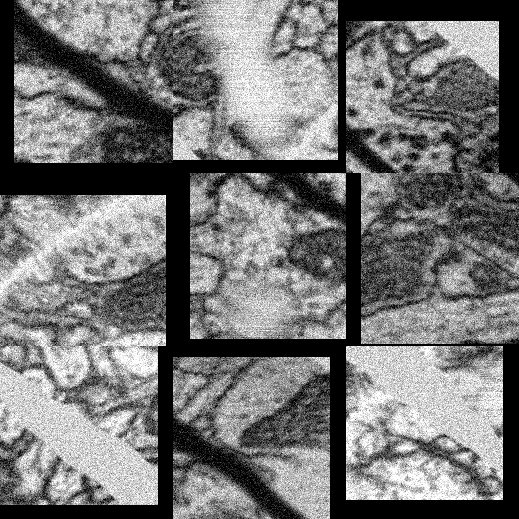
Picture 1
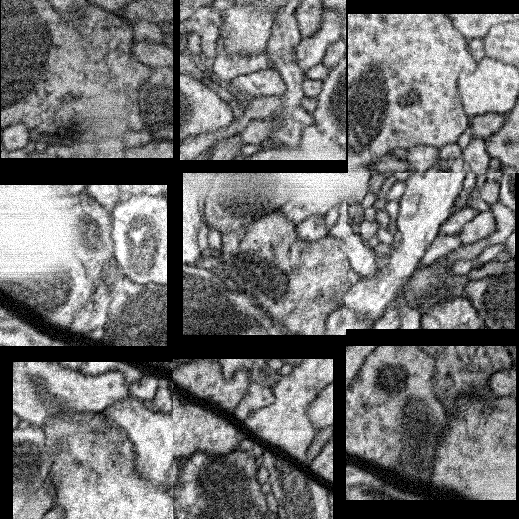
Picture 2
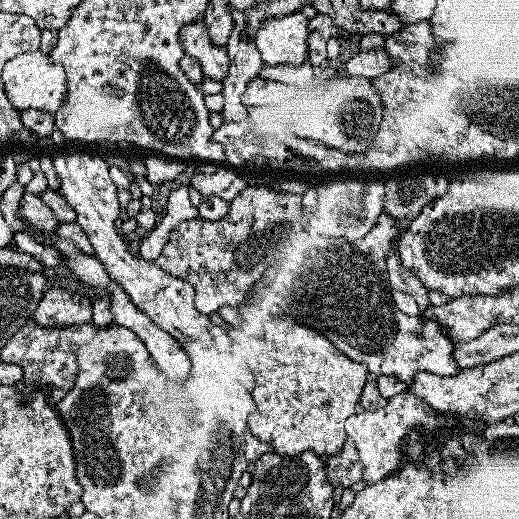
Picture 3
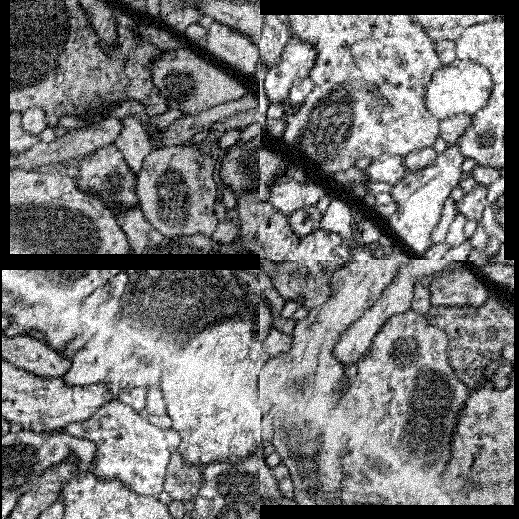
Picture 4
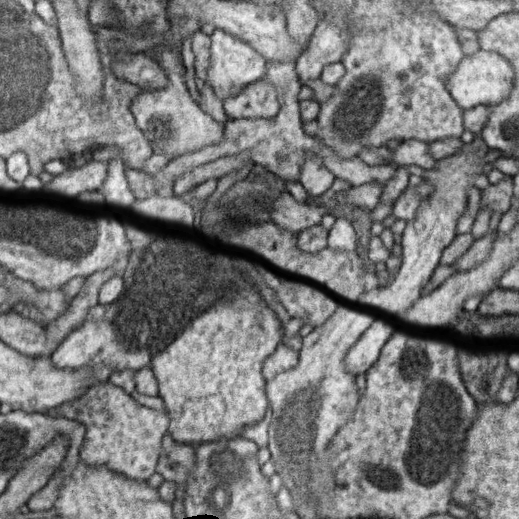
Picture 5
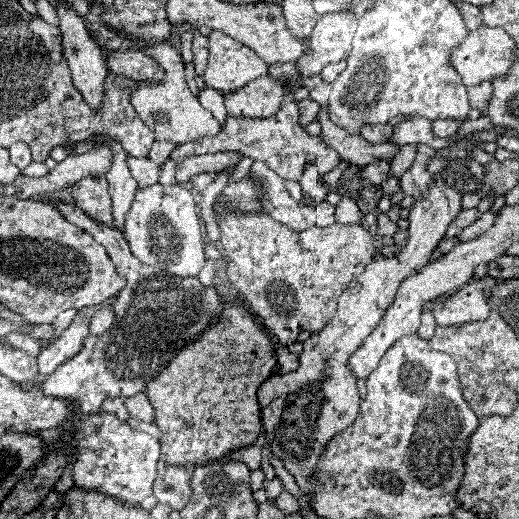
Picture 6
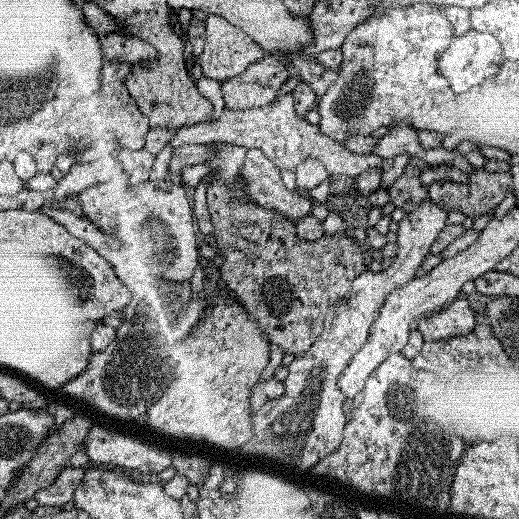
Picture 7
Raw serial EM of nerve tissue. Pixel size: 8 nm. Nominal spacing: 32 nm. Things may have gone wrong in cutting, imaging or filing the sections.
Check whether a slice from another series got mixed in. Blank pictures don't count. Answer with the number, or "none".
1

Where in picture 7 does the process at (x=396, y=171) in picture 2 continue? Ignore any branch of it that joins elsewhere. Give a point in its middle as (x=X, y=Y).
(x=360, y=145)

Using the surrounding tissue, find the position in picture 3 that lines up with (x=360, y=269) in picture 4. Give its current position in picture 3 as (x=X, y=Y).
(x=162, y=281)

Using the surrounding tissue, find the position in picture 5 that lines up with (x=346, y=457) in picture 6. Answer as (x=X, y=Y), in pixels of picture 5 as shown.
(x=345, y=455)

